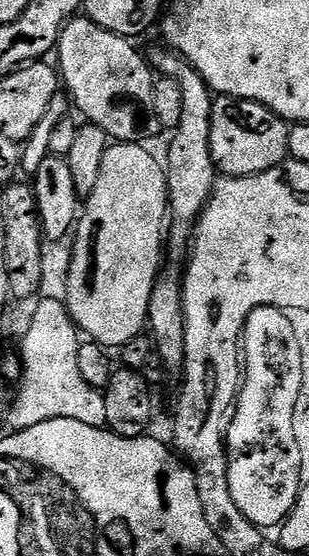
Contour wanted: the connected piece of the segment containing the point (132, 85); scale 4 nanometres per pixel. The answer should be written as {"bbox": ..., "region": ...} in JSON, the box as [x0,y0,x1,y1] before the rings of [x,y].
{"bbox":[57,16,161,144],"region":[[[76,16],[67,23],[61,32],[57,55],[57,69],[62,85],[65,87],[74,109],[84,114],[90,125],[101,128],[108,139],[119,144],[143,144],[146,138],[155,138],[161,134],[161,127],[157,120],[157,111],[153,109],[153,88],[156,75],[149,65],[148,59],[143,58],[134,50],[128,39],[117,36],[97,24],[93,24],[85,16]]]}

